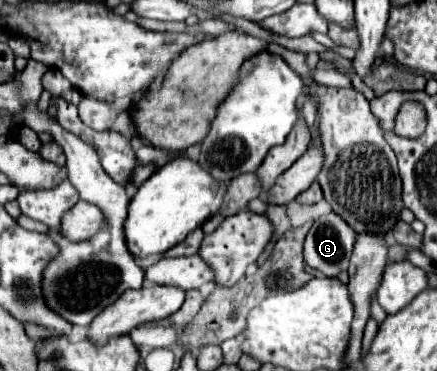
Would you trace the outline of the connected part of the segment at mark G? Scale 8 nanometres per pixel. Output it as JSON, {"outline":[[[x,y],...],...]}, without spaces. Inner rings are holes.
{"outline":[[[335,212],[319,216],[303,244],[307,266],[323,276],[335,278],[349,266],[355,236],[353,228],[349,228],[349,224],[345,224],[345,220]]]}

